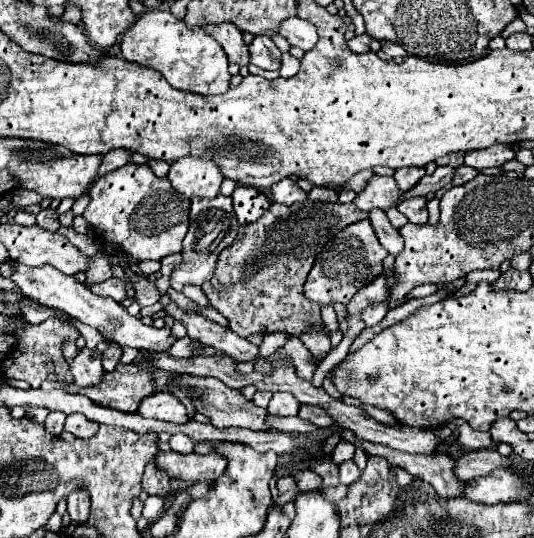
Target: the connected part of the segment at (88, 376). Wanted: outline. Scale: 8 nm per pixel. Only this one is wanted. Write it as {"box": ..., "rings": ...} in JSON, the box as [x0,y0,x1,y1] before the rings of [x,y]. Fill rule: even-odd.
{"box":[70,348,104,388],"rings":[[[82,348],[80,354],[74,358],[70,370],[72,370],[74,382],[82,388],[98,384],[102,374],[104,374],[102,364],[100,364],[100,352],[90,350],[90,348]]]}

